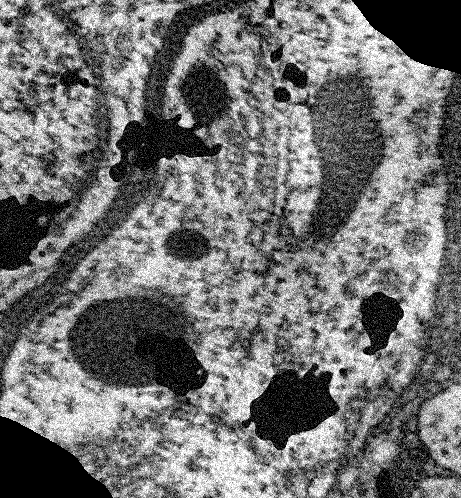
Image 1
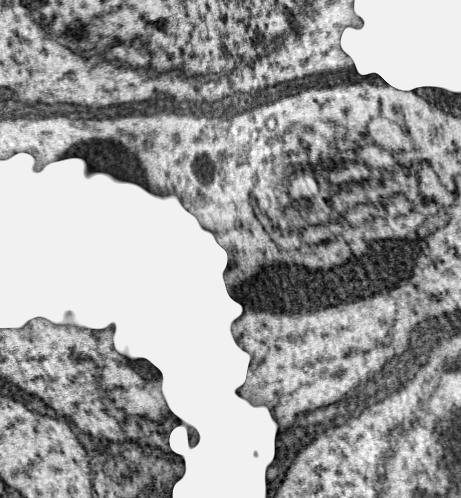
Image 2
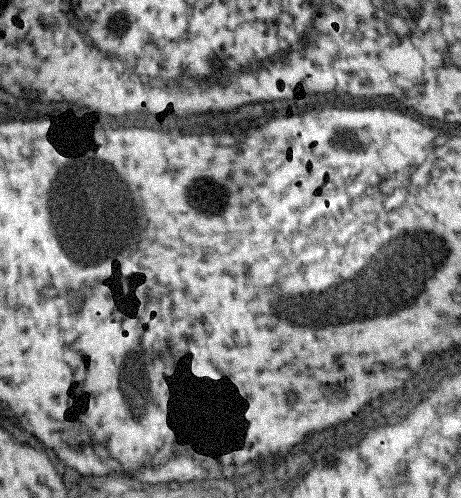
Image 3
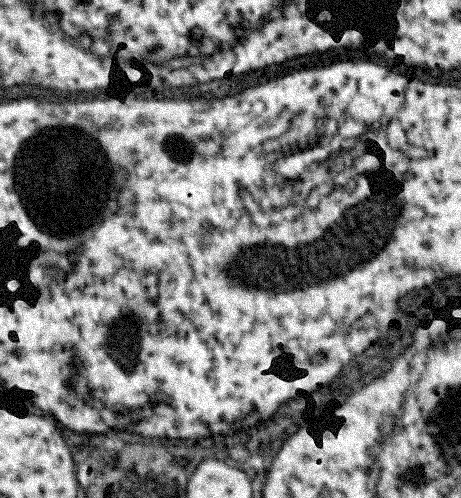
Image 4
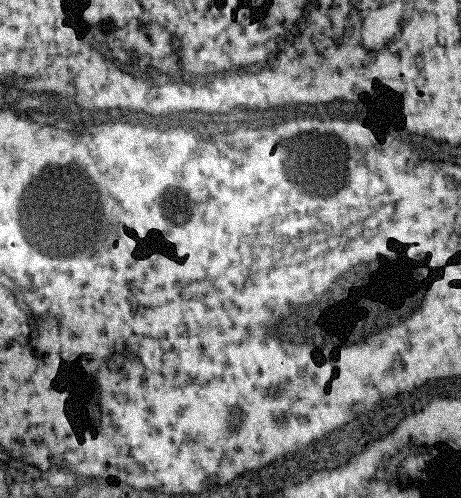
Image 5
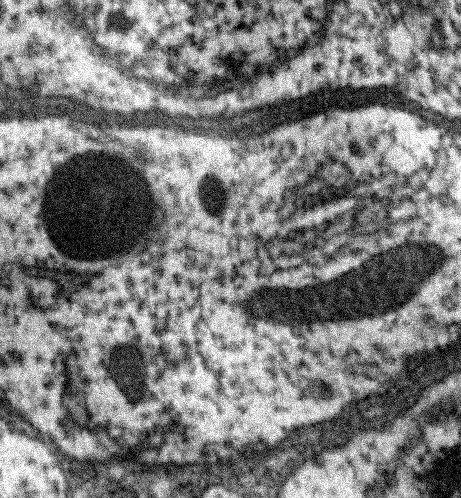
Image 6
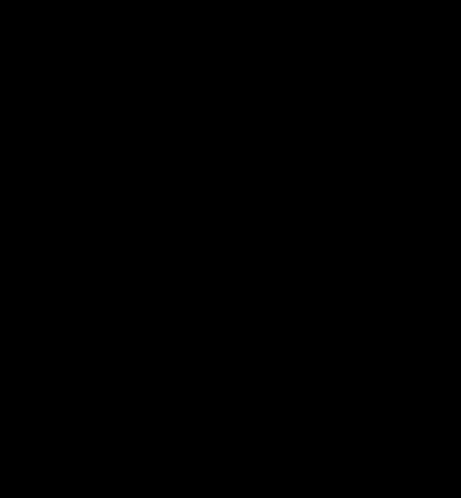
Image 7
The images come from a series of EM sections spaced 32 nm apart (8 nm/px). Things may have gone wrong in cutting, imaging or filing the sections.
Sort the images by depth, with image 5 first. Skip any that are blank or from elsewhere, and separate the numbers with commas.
5, 1, 3, 6, 4, 2

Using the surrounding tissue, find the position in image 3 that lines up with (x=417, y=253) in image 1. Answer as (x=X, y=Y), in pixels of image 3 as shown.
(x=325, y=402)

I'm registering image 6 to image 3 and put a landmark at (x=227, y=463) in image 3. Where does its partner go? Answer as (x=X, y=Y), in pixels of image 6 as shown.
(x=223, y=450)

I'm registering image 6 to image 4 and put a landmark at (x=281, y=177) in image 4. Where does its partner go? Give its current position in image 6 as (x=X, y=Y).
(x=296, y=231)

